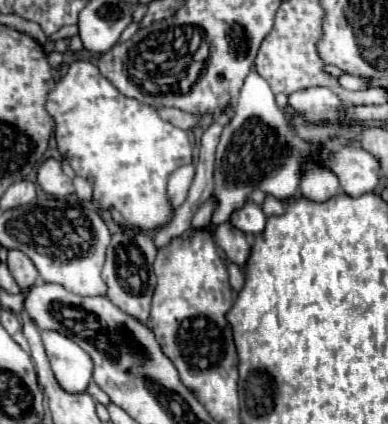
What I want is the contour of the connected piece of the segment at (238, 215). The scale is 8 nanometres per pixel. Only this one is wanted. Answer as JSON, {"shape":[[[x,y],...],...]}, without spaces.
{"shape":[[[247,201],[241,209],[233,211],[229,221],[235,227],[239,227],[243,233],[251,233],[251,235],[257,235],[265,227],[265,215],[263,215],[261,207],[255,205],[253,201]]]}

